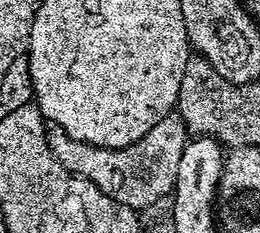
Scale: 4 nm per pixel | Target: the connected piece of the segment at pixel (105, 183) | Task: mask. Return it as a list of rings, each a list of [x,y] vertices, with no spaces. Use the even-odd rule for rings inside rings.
[[[179,113],[162,116],[154,129],[150,129],[150,133],[128,147],[90,145],[86,141],[70,137],[70,133],[66,133],[61,127],[52,125],[48,128],[48,144],[54,157],[62,161],[67,171],[98,185],[98,189],[102,189],[106,197],[133,209],[154,205],[154,201],[175,192],[178,165],[182,162],[182,153],[189,141],[189,129]]]

